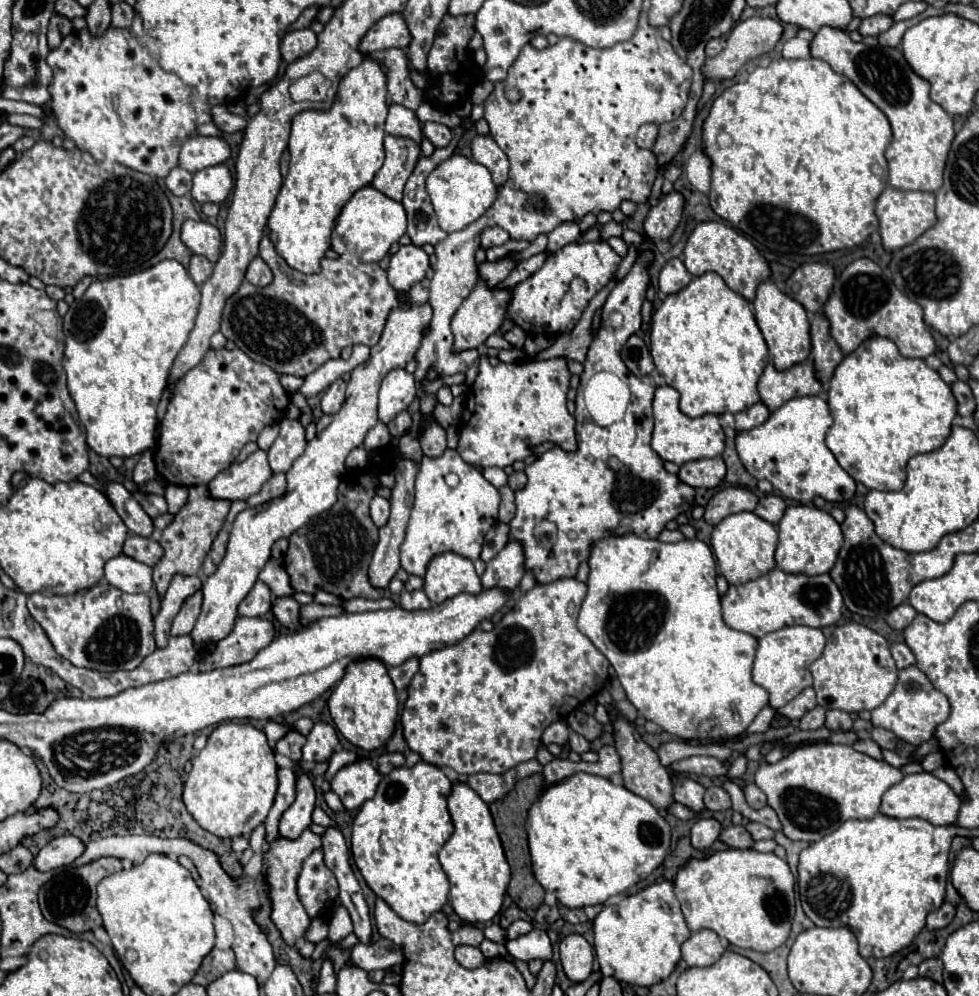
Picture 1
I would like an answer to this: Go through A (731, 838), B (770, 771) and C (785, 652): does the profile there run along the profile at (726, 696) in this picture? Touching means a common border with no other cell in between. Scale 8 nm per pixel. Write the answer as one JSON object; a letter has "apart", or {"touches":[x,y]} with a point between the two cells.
{"A":"apart","B":"apart","C":{"touches":[752,676]}}

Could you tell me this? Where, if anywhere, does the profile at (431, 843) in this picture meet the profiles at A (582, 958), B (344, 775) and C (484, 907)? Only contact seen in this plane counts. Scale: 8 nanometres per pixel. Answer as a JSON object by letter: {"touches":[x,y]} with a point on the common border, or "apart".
{"A":"apart","B":{"touches":[373,795]},"C":{"touches":[445,843]}}

